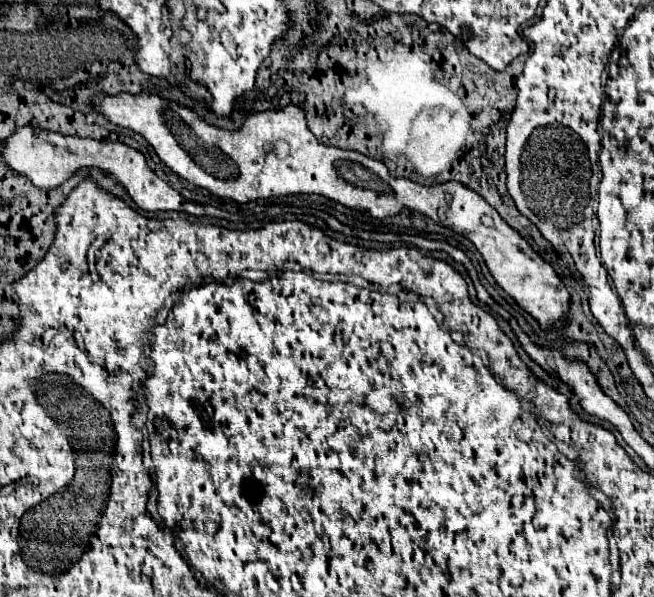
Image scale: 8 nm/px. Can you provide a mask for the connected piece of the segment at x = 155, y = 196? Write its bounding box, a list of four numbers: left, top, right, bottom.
[2,126,234,221]

